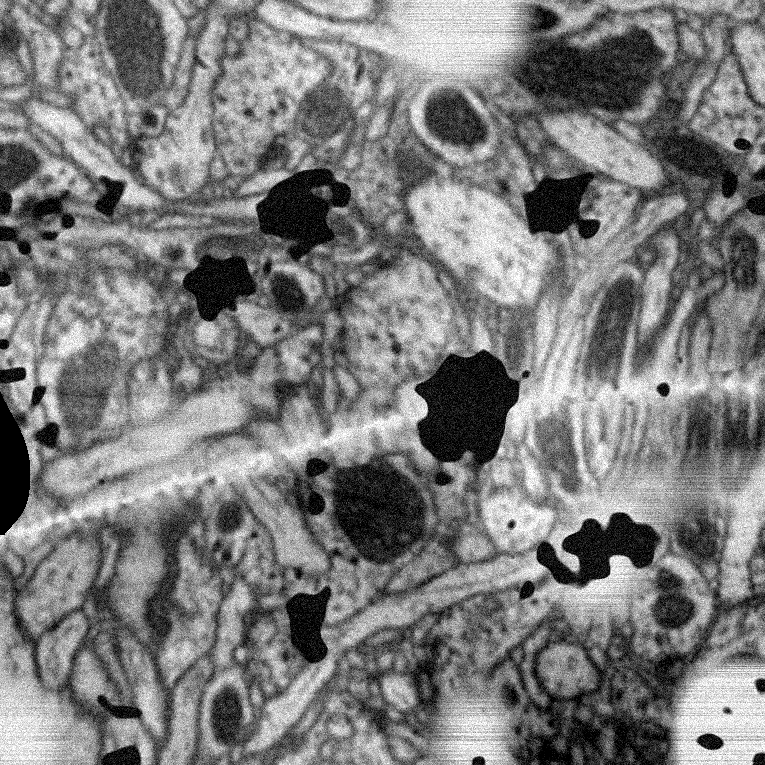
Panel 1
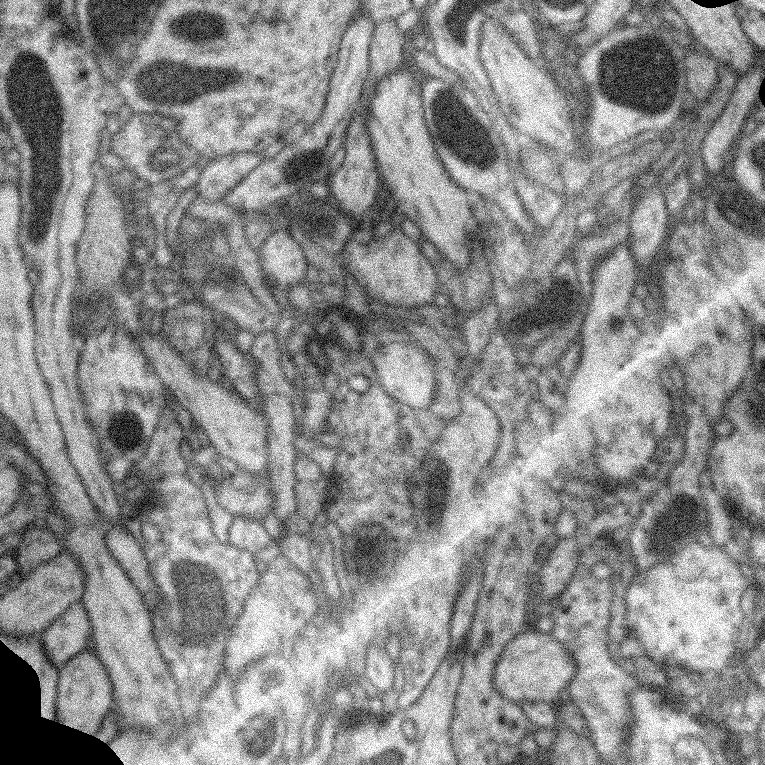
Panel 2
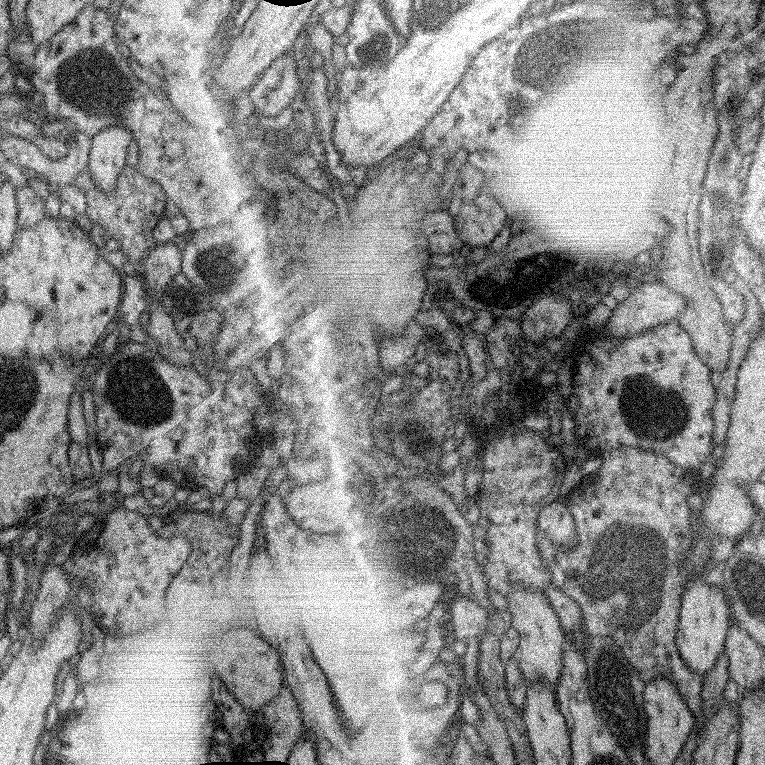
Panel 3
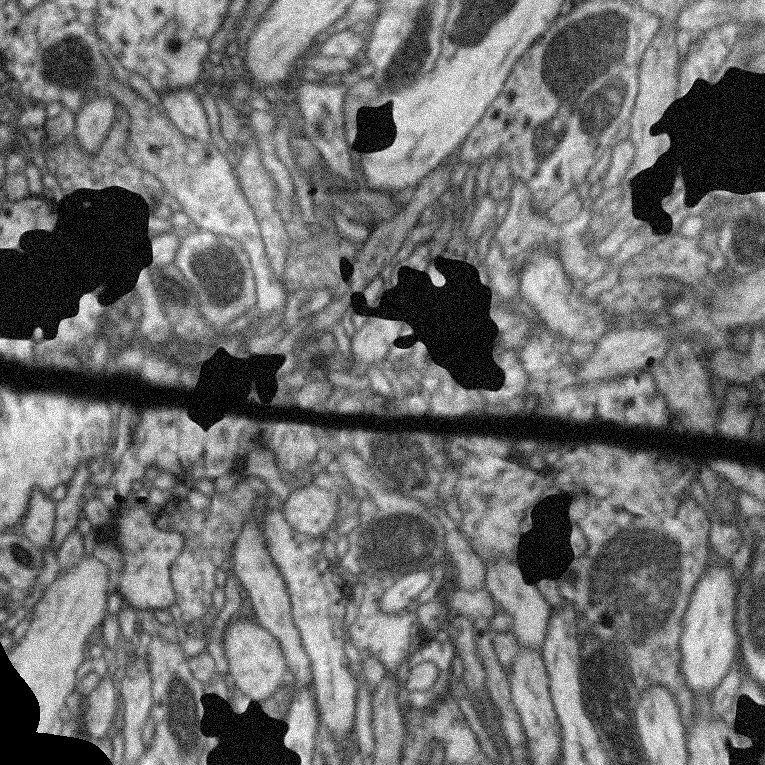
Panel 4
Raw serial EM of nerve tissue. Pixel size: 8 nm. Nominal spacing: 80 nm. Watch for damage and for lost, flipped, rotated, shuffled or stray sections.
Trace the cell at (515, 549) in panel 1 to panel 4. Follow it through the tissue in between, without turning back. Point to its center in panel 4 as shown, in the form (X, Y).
(309, 510)

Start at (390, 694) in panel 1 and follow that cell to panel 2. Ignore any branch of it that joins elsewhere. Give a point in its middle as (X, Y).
(378, 668)

